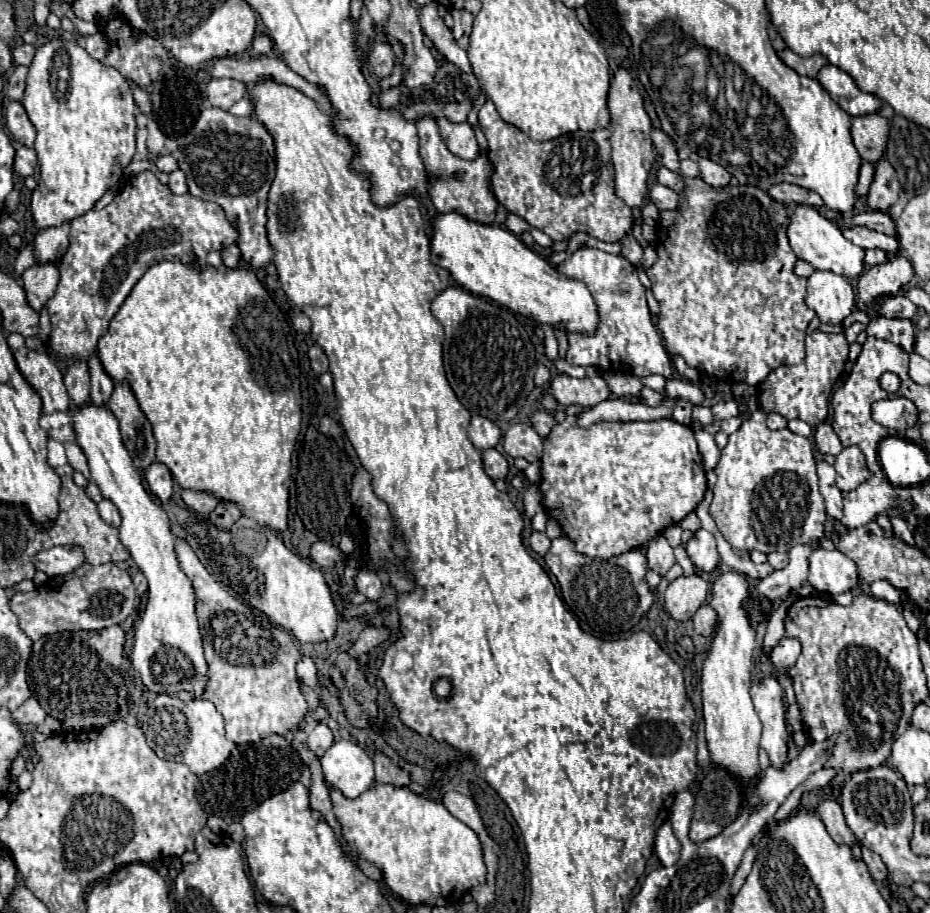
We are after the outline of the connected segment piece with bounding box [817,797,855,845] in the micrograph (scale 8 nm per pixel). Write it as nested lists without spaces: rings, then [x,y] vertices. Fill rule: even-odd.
[[[829,797],[827,799],[821,799],[819,805],[817,805],[817,813],[821,815],[821,819],[823,819],[829,835],[837,843],[849,843],[849,845],[855,843],[855,835],[847,827],[845,817],[843,817],[843,811],[841,811],[841,805],[835,799],[829,799]]]

